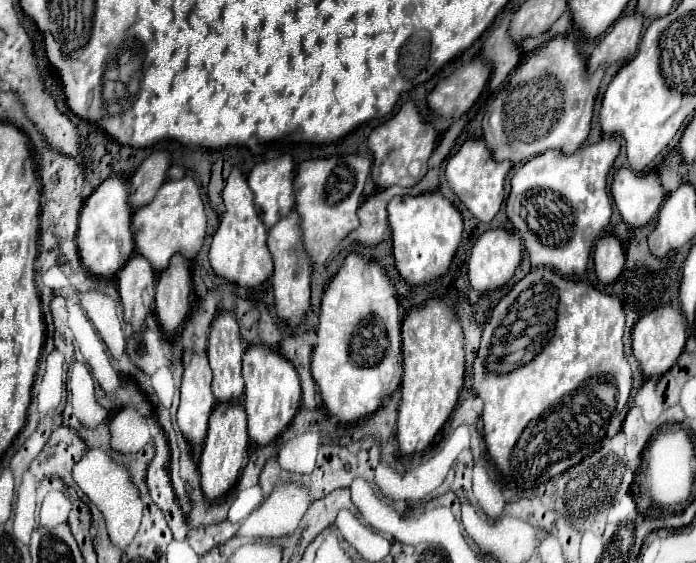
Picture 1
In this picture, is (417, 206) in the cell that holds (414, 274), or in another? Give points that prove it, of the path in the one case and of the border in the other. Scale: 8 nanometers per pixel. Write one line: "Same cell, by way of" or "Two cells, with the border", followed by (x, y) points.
Same cell, by way of (426, 257), (407, 220)

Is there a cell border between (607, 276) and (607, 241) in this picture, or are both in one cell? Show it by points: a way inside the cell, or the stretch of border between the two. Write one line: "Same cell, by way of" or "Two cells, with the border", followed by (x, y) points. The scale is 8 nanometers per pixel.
Same cell, by way of (603, 266)

